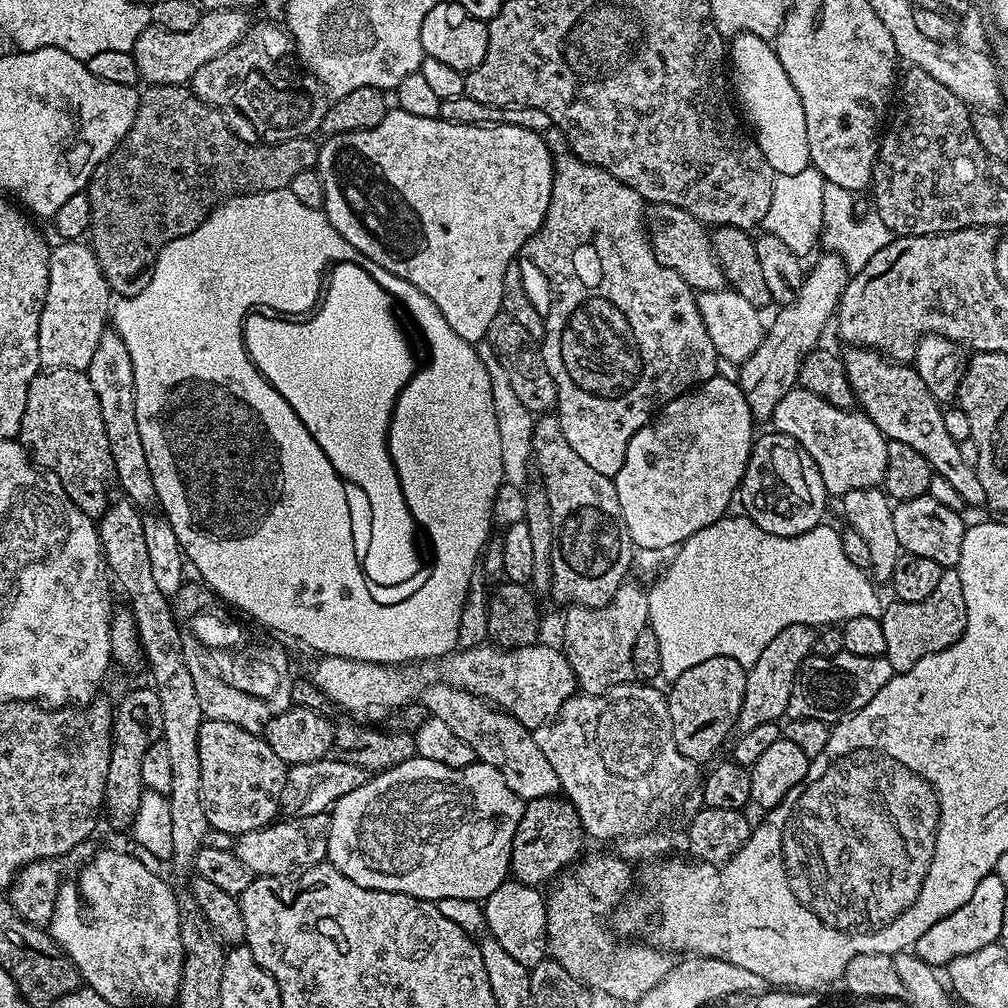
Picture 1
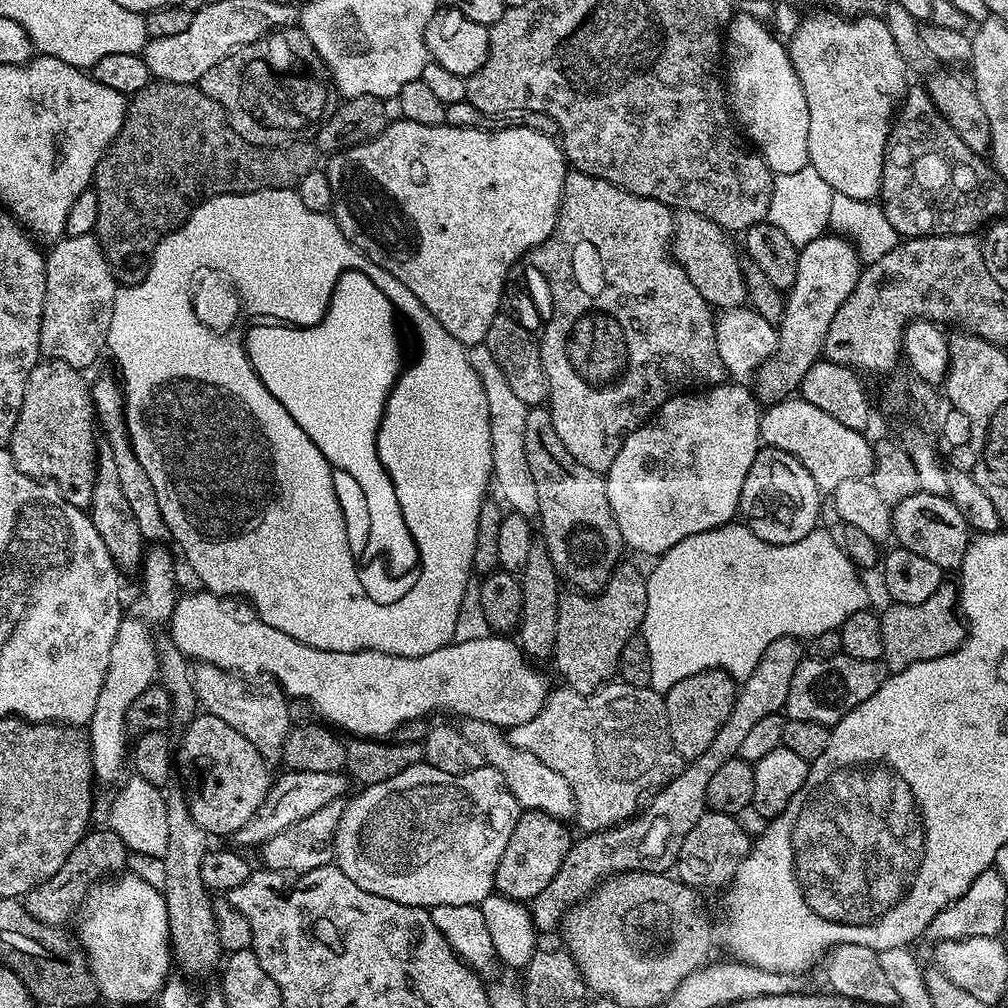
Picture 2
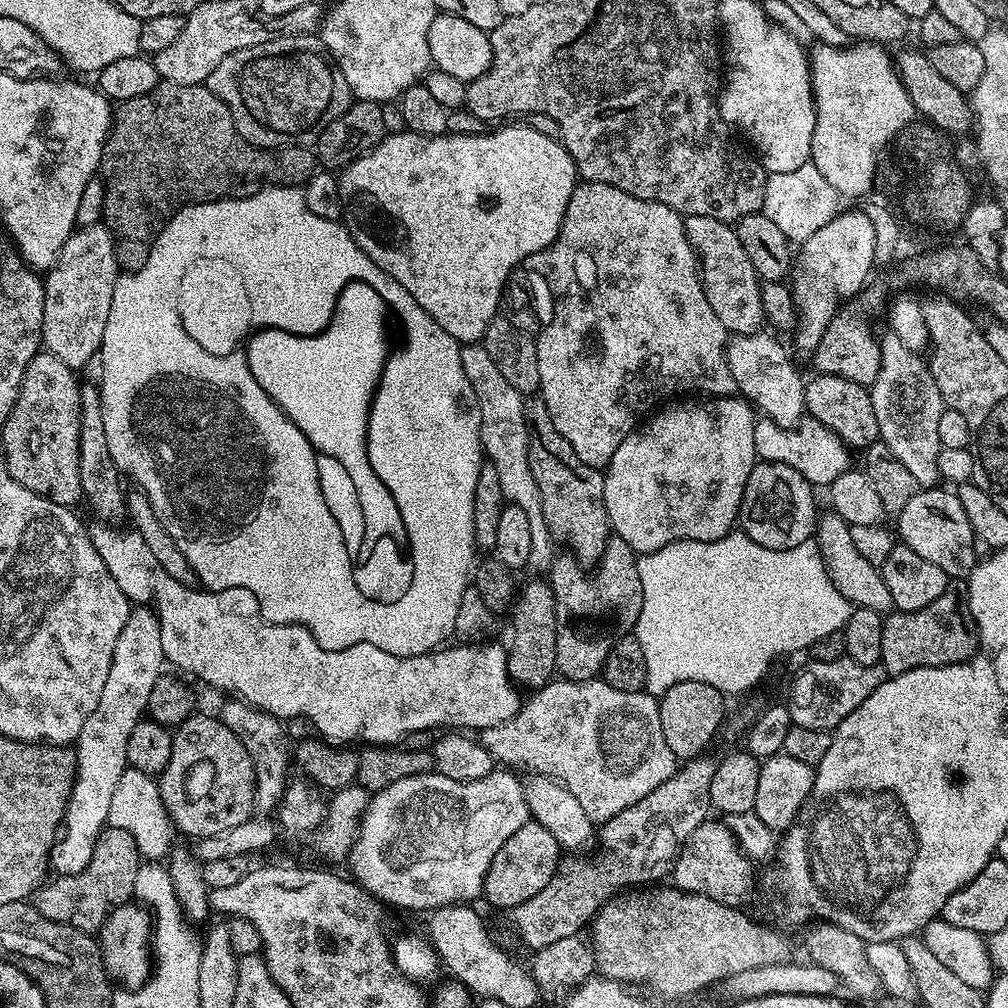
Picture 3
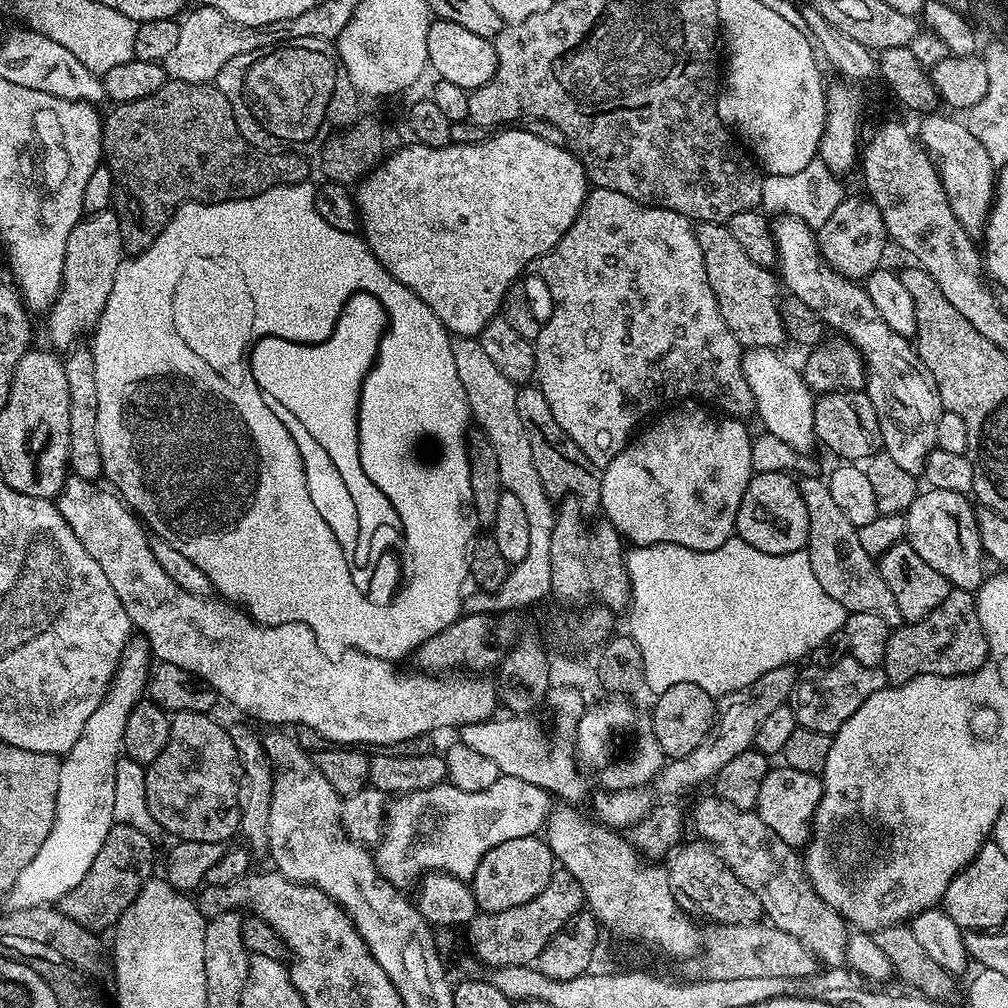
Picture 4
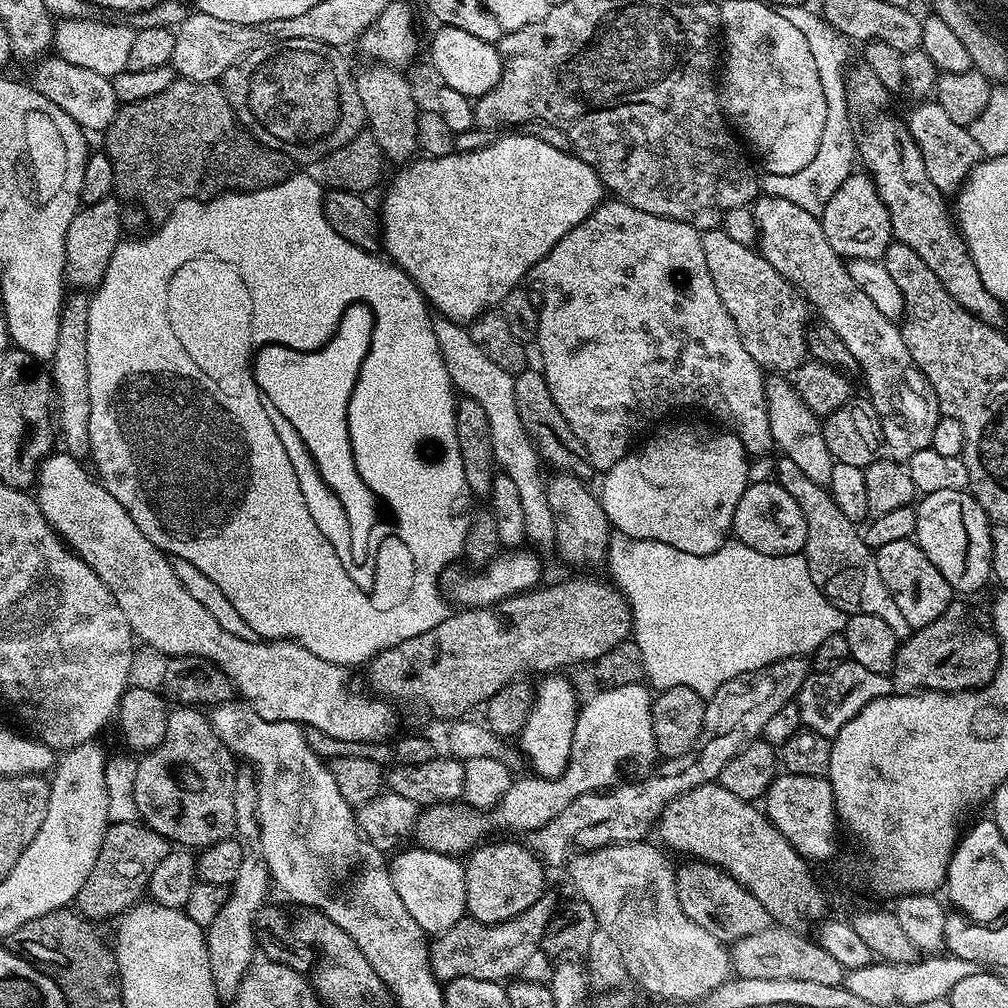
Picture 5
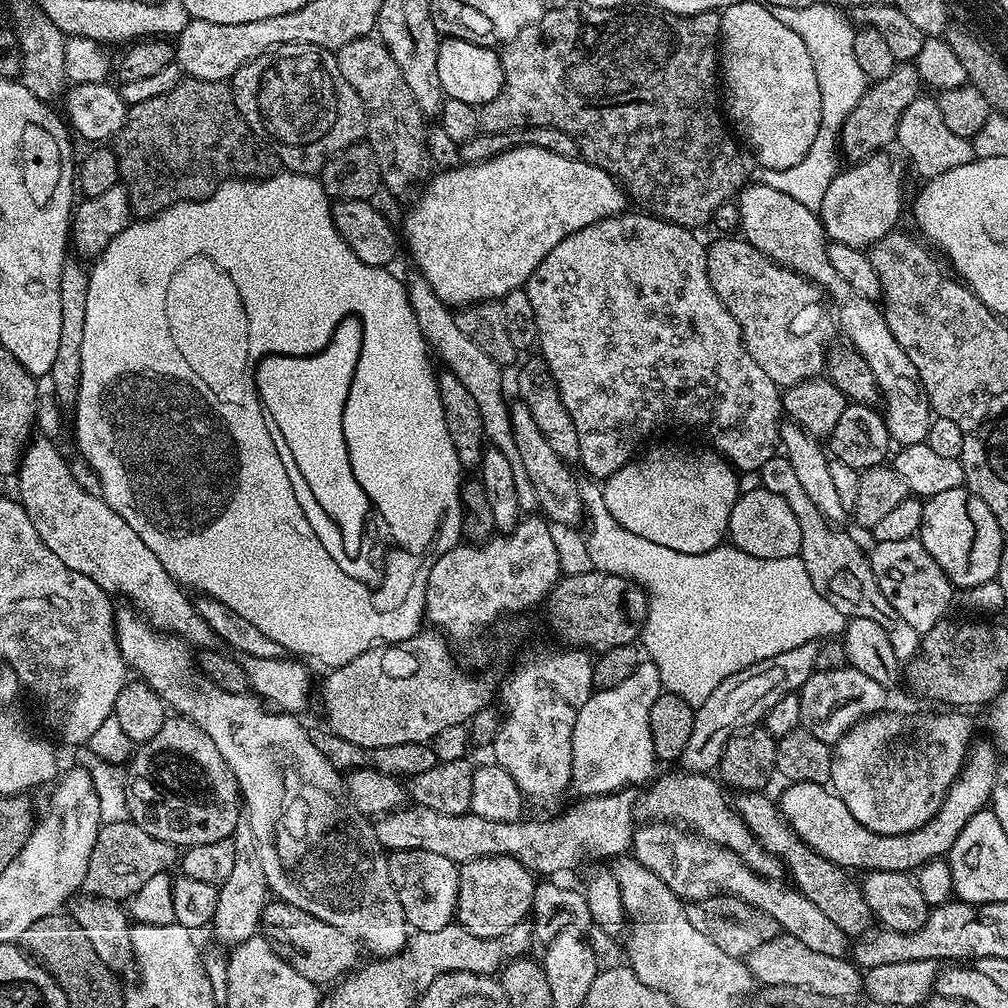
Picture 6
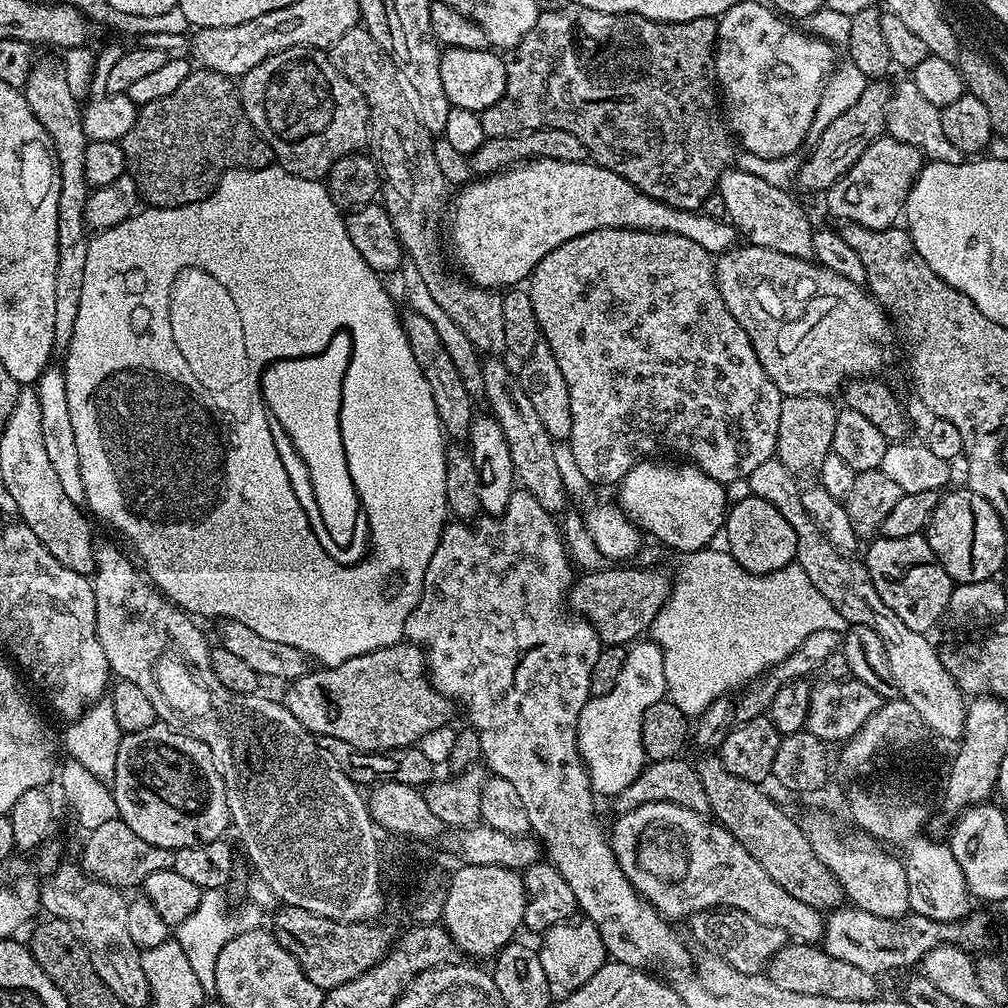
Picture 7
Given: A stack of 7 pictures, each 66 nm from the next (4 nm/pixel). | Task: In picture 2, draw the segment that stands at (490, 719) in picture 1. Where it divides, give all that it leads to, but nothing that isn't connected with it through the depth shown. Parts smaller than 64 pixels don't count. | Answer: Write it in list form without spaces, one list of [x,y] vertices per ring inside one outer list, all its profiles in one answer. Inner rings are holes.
[[[465,719],[462,731],[466,742],[474,742],[474,746],[478,746],[485,765],[498,770],[498,774],[502,774],[510,794],[514,794],[521,809],[530,812],[545,812],[548,816],[561,822],[571,821],[575,817],[576,799],[570,790],[570,782],[566,782],[566,778],[562,778],[562,774],[550,770],[550,766],[546,766],[538,758],[534,758],[534,754],[514,747],[507,735],[490,722]]]

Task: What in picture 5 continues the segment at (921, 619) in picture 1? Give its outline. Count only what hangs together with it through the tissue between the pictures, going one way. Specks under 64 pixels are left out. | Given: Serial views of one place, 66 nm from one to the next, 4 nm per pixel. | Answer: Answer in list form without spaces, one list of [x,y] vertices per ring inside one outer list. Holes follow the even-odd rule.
[[[949,604],[934,622],[915,629],[899,641],[890,673],[893,689],[903,694],[921,690],[966,692],[984,687],[1000,668],[1000,642],[995,631],[985,628],[966,605]]]

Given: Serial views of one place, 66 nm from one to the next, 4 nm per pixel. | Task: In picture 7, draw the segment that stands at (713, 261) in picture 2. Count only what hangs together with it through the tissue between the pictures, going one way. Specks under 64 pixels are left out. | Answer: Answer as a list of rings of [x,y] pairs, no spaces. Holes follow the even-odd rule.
[[[757,244],[740,247],[733,246],[715,257],[718,294],[722,294],[722,302],[726,302],[726,310],[734,314],[738,326],[746,330],[762,370],[770,374],[770,382],[778,386],[781,396],[831,397],[847,381],[879,373],[876,371],[884,364],[884,351],[892,336],[894,340],[894,325],[871,292],[811,259],[794,258]]]

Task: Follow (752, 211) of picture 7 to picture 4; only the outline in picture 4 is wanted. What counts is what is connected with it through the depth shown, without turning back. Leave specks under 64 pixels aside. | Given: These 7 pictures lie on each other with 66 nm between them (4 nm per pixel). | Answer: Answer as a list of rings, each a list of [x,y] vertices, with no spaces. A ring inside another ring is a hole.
[[[783,214],[775,217],[772,233],[778,250],[778,276],[791,295],[802,298],[813,314],[824,321],[833,333],[847,338],[864,357],[866,391],[878,414],[880,442],[883,451],[913,474],[923,473],[924,463],[936,447],[934,430],[944,407],[934,382],[934,374],[926,370],[913,341],[902,334],[894,334],[886,326],[882,314],[874,310],[867,287],[835,272],[820,252],[817,233],[804,220]]]

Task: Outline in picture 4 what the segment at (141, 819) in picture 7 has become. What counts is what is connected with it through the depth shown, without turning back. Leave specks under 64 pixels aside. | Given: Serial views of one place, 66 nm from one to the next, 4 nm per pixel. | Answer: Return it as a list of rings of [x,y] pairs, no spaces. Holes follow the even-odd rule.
[[[178,712],[171,717],[170,742],[166,742],[166,750],[154,758],[152,764],[147,765],[145,774],[146,800],[150,806],[150,812],[156,823],[160,825],[165,833],[176,836],[177,841],[193,840],[194,842],[214,842],[224,844],[232,835],[240,832],[240,802],[238,800],[238,790],[240,789],[240,755],[236,753],[236,747],[232,741],[232,733],[227,727],[223,728],[216,720],[211,720],[211,715],[202,712]]]

